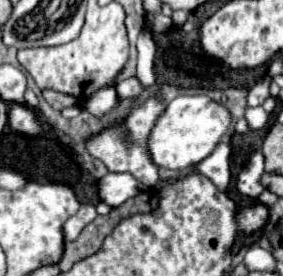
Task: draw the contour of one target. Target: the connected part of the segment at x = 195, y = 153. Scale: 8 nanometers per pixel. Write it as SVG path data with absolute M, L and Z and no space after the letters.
M182 95L170 101L148 137L148 153L156 167L182 171L206 159L230 125L230 111L206 95Z

